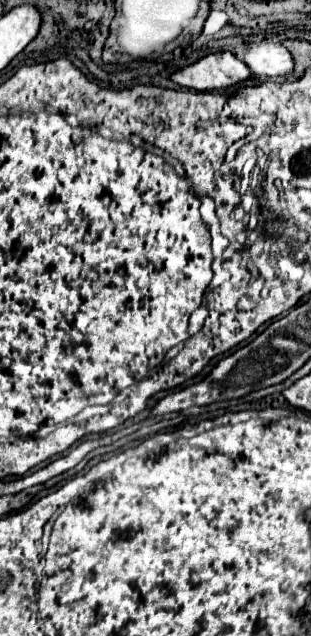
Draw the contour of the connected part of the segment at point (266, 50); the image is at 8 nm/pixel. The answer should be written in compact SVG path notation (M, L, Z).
M252 42L250 50L242 56L256 76L288 78L294 74L294 56L288 48L268 42Z

